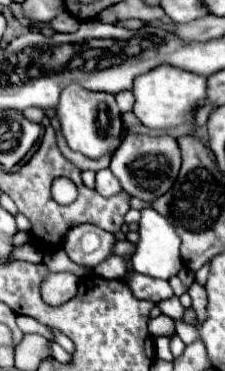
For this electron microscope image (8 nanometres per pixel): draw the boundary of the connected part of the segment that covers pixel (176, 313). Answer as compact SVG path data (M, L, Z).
M174 296L174 298L170 298L170 300L160 302L158 306L160 306L162 314L170 316L172 320L182 320L182 318L184 318L184 308L182 308L182 304L180 304L180 300L178 300L176 296Z

